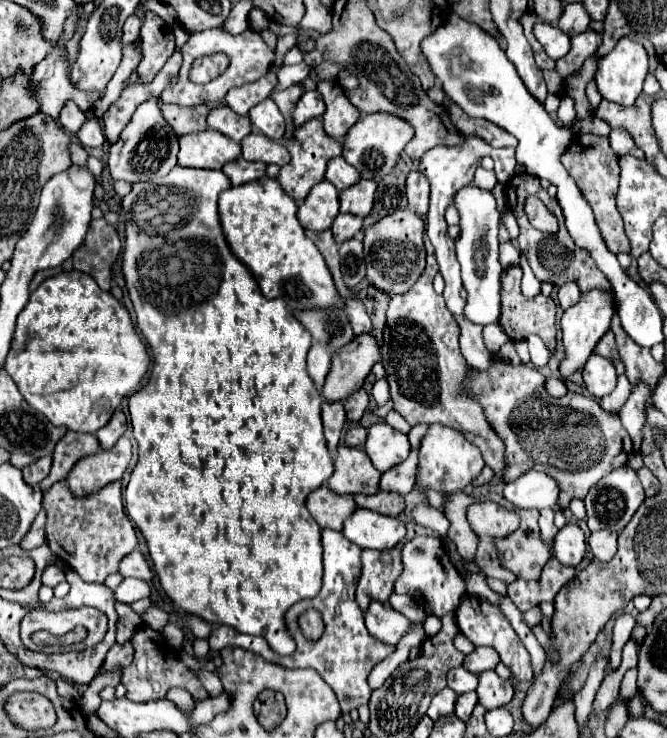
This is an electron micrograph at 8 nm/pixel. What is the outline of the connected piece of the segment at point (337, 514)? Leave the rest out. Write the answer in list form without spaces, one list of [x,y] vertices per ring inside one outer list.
[[[323,483],[307,497],[307,509],[319,527],[341,531],[343,521],[357,509],[357,505],[351,495],[337,495]]]

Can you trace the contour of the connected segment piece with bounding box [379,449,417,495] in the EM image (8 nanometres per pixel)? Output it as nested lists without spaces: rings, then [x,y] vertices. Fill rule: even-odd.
[[[413,449],[403,463],[399,463],[399,465],[391,467],[389,471],[385,471],[381,475],[379,487],[383,491],[395,491],[395,493],[407,495],[413,489],[415,471],[417,471],[417,449]]]

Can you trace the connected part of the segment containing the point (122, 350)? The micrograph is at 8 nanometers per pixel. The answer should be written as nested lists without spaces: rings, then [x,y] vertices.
[[[83,271],[61,272],[45,279],[29,297],[29,303],[17,317],[13,343],[5,361],[5,369],[19,387],[25,401],[43,413],[53,425],[63,425],[71,431],[95,433],[103,427],[123,397],[137,391],[139,381],[149,369],[149,353],[135,331],[133,319],[125,305],[109,291],[99,289],[95,279]]]

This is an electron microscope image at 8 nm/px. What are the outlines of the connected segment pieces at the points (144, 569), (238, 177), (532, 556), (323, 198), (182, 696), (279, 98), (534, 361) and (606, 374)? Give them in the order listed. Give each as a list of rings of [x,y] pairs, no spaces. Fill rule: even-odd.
[[[135,549],[131,555],[127,555],[123,559],[123,563],[119,565],[119,573],[123,577],[137,577],[137,579],[143,579],[143,581],[151,581],[153,579],[153,573],[145,561],[145,557],[141,555],[139,549]]]
[[[239,157],[237,161],[223,165],[223,173],[231,179],[233,185],[243,185],[265,177],[265,165],[259,161],[245,161],[243,157]]]
[[[537,509],[519,511],[521,523],[519,529],[507,535],[505,539],[497,539],[497,549],[501,555],[501,565],[515,573],[521,579],[537,579],[539,571],[547,563],[551,551],[539,539],[537,527]]]
[[[321,181],[309,191],[305,203],[297,211],[297,219],[305,229],[323,231],[331,227],[337,213],[339,213],[337,189],[329,181]]]
[[[170,689],[166,694],[166,698],[173,701],[173,703],[175,703],[179,709],[185,711],[185,713],[190,713],[194,707],[193,697],[184,689]]]
[[[297,83],[297,85],[293,85],[293,87],[285,89],[285,91],[273,93],[273,101],[277,103],[277,107],[279,107],[281,113],[293,113],[293,109],[295,109],[295,105],[297,105],[297,101],[301,99],[303,93],[305,93],[303,85]]]
[[[531,335],[531,337],[527,337],[527,343],[529,343],[529,351],[531,351],[531,365],[533,365],[533,367],[543,367],[543,365],[547,365],[551,353],[549,353],[549,349],[545,347],[545,343],[541,341],[541,337]]]
[[[593,353],[591,359],[587,361],[587,365],[583,367],[583,381],[585,381],[587,391],[595,399],[601,399],[603,395],[611,393],[617,385],[617,373],[615,373],[613,363],[609,359]]]

